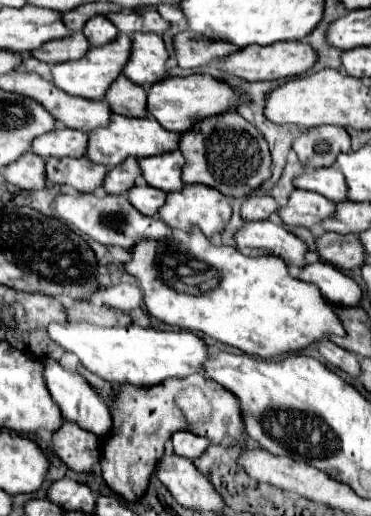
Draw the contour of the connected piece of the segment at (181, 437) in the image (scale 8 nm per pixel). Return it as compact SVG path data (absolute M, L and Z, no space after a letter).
M176 431L172 435L172 447L174 447L174 453L180 455L180 457L186 457L186 459L196 459L200 457L200 453L204 453L204 449L208 447L208 439L204 437L198 437L190 431Z

